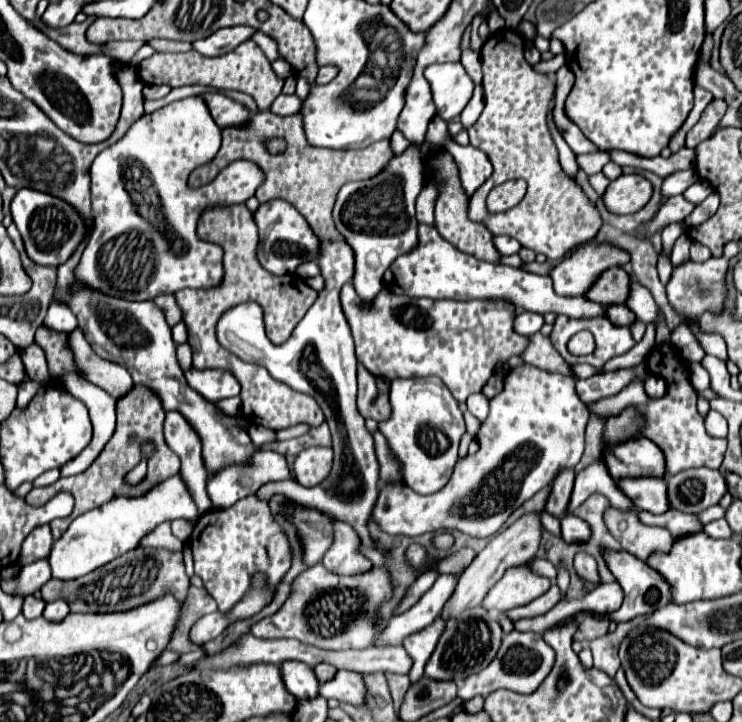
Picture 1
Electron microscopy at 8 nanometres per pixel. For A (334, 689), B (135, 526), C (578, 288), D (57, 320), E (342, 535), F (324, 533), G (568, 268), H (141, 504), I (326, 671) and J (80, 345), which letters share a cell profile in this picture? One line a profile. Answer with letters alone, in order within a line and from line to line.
A
B H
C G
D
E
F
I
J

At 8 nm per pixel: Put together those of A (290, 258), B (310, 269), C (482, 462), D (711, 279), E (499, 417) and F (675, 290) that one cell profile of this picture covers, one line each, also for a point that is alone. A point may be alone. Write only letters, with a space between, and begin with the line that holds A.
A
B
C E
D F

